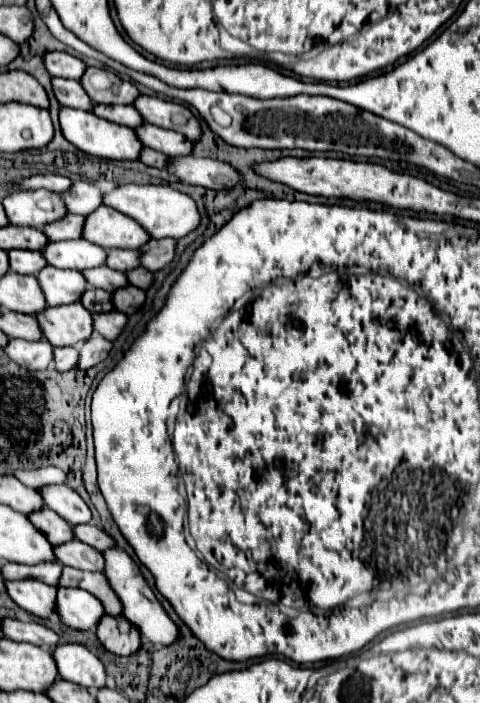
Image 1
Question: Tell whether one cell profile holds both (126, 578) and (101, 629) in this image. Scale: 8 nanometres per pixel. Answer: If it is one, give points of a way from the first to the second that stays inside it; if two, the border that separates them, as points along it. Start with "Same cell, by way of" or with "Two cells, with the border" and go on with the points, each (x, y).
Two cells, with the border (121, 615), (124, 618), (127, 618), (128, 622), (131, 622), (139, 630), (141, 637)

